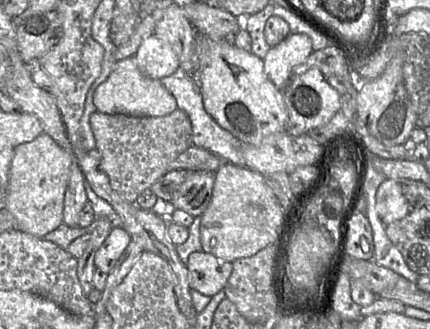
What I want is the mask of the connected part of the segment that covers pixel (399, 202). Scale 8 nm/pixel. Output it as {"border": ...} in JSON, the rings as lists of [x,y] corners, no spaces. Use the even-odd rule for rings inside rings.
{"border":[[[386,178],[376,191],[375,209],[385,225],[404,218],[410,206],[402,193],[402,184]]]}

